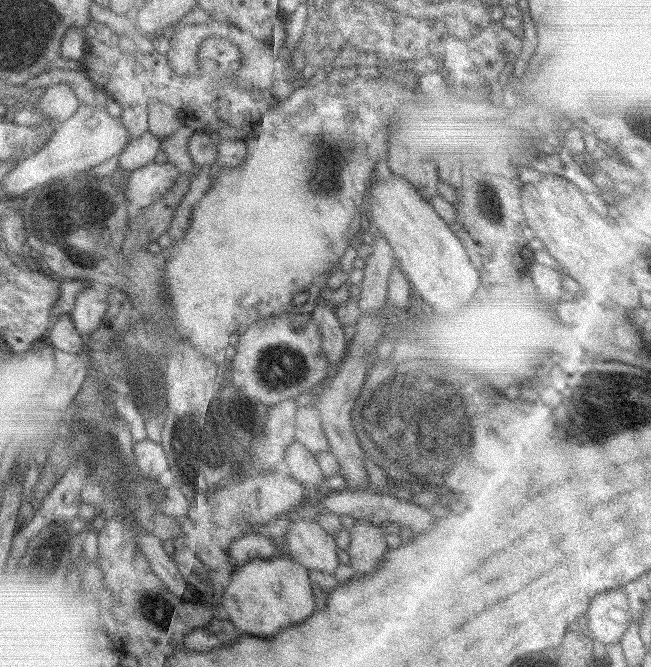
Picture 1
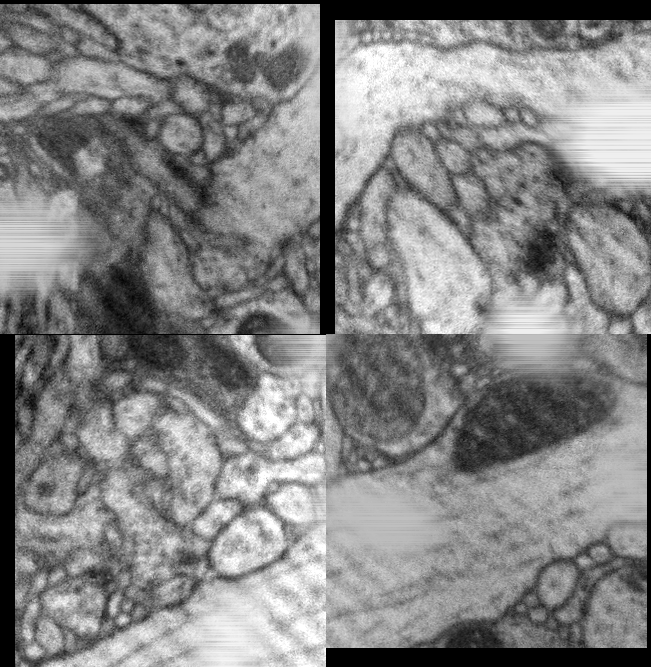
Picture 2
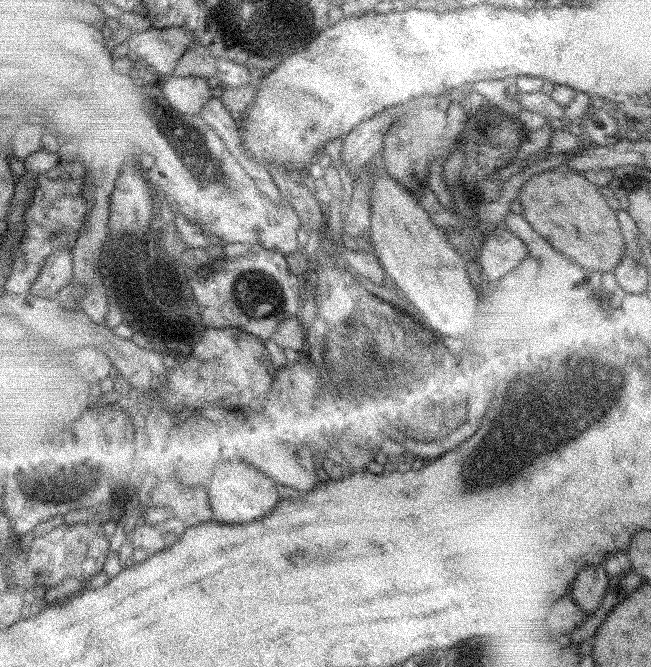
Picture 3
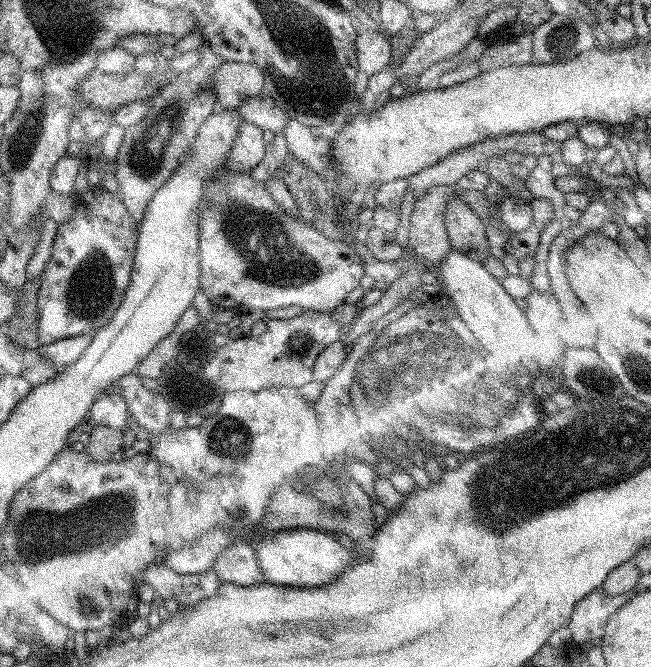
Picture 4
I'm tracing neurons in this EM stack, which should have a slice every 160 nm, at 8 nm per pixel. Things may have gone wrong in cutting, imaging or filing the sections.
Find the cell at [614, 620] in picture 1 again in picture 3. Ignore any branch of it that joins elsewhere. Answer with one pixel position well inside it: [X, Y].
[589, 587]

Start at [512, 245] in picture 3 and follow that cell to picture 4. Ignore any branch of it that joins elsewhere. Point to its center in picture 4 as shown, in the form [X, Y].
[543, 307]

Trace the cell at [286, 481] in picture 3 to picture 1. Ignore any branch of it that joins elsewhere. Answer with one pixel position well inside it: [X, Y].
[310, 546]

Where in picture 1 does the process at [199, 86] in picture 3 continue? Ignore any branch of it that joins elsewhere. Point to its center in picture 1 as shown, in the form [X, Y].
[150, 183]

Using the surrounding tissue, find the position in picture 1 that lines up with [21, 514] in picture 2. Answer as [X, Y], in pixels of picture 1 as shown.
[24, 570]

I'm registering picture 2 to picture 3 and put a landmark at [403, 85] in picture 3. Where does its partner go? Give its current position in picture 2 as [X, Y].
[405, 119]

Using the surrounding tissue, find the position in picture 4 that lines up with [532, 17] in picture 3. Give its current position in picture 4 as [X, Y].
[570, 61]

